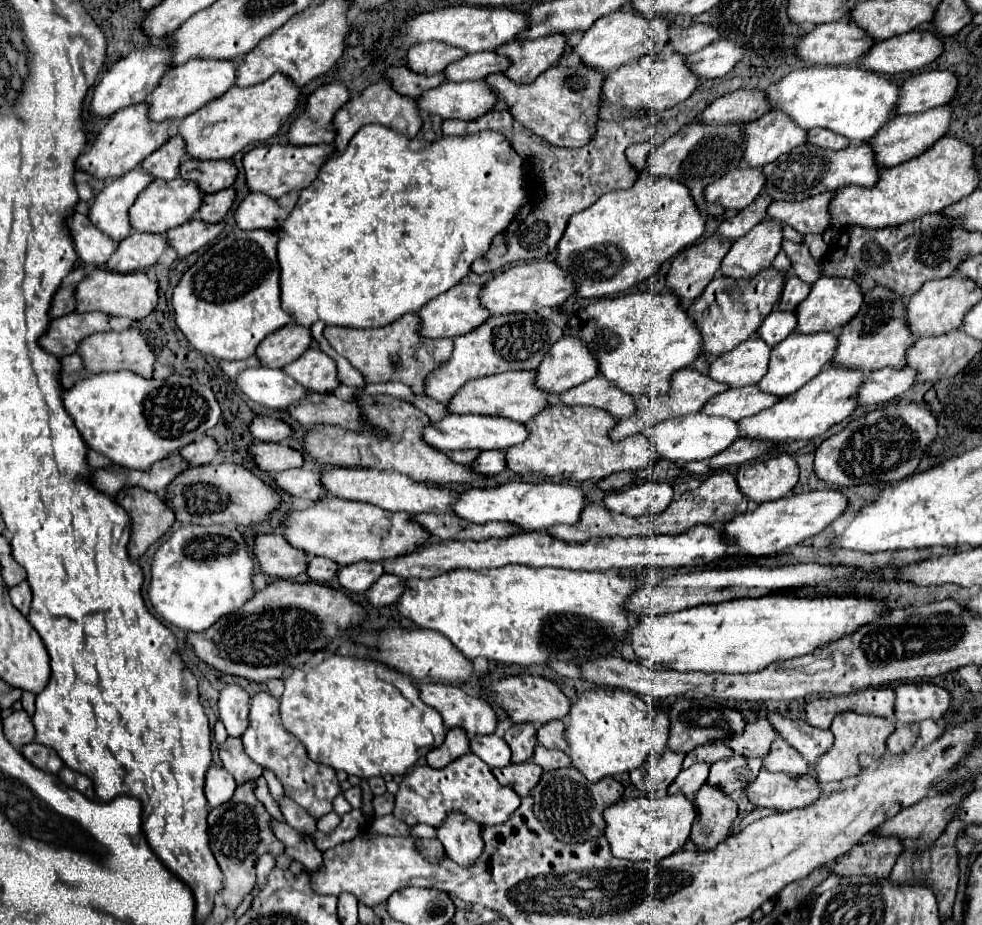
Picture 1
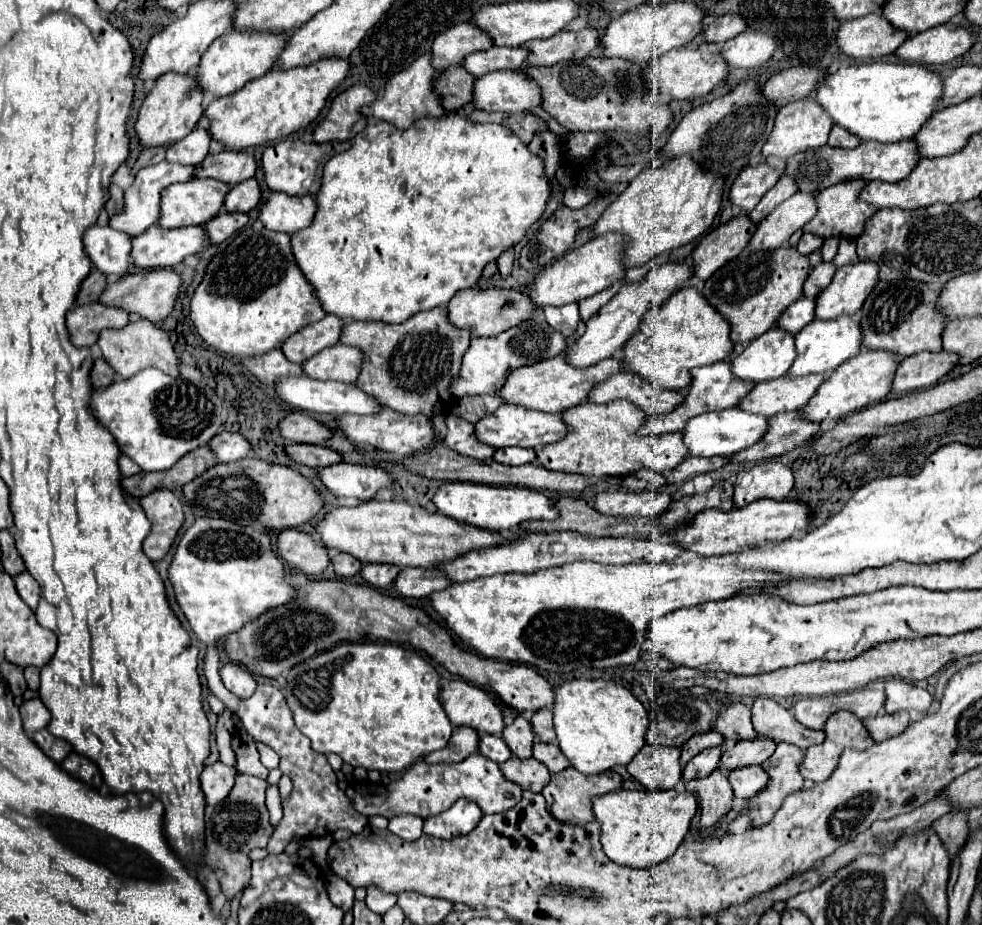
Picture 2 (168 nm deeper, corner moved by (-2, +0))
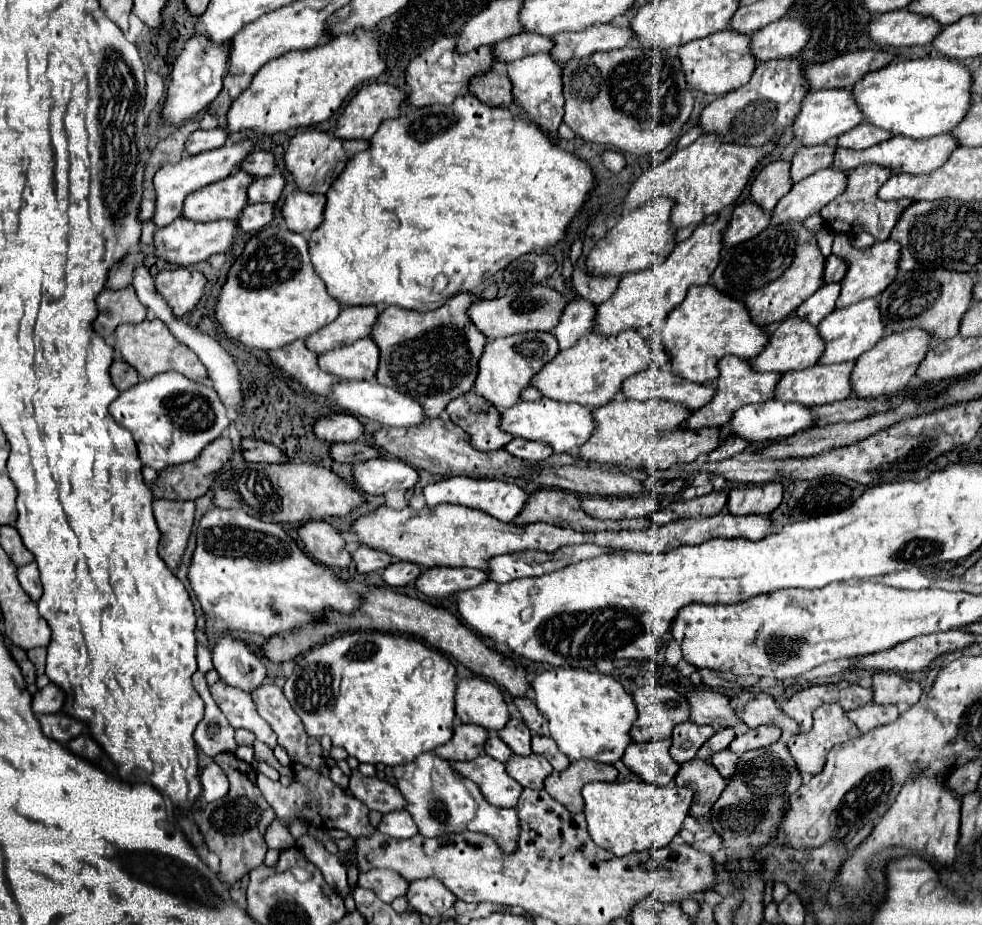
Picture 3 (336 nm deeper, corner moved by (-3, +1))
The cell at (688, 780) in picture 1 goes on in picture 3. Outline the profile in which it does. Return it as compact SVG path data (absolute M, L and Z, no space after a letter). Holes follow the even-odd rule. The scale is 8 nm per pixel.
M726 727L726 729L718 729L702 747L700 747L700 753L698 757L700 759L708 759L712 753L720 751L720 749L726 749L730 745L730 741L734 739L736 731L732 727Z

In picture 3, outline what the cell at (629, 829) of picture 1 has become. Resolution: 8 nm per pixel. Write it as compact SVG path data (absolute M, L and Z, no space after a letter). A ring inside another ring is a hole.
M598 781L598 783L586 783L582 787L582 797L584 797L584 817L592 841L618 857L630 851L640 851L650 847L660 849L668 845L674 839L674 835L678 835L678 831L682 829L682 821L692 805L692 789L678 787L674 783L670 783L670 787L656 787L644 781L610 781L610 783Z

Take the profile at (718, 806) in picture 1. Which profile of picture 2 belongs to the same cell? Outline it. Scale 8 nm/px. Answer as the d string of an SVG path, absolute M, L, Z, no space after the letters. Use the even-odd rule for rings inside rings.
M717 768L707 778L691 780L687 784L687 790L697 796L697 802L701 806L699 828L715 828L721 818L731 810L733 790L721 768Z

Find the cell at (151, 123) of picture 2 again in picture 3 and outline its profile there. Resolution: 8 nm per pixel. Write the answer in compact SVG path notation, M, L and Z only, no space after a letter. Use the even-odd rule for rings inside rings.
M198 33L186 41L184 51L180 53L172 69L172 83L164 107L164 117L168 123L182 125L184 121L194 119L204 107L208 107L208 103L218 97L218 93L222 91L224 75L228 73L228 55L230 43L214 43Z

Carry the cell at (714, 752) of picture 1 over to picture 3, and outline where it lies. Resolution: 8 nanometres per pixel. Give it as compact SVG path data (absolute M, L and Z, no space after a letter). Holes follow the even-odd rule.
M690 721L678 723L672 731L672 747L670 755L676 763L692 761L708 737L712 737L714 729L710 725L696 725Z

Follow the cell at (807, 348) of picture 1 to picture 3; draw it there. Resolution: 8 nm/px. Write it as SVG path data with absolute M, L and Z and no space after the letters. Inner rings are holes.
M864 299L860 303L832 311L828 317L824 317L824 321L818 325L818 329L826 341L826 351L824 351L824 357L820 359L820 363L842 363L842 361L858 359L862 353L872 349L882 339L886 325L880 315L878 299Z

